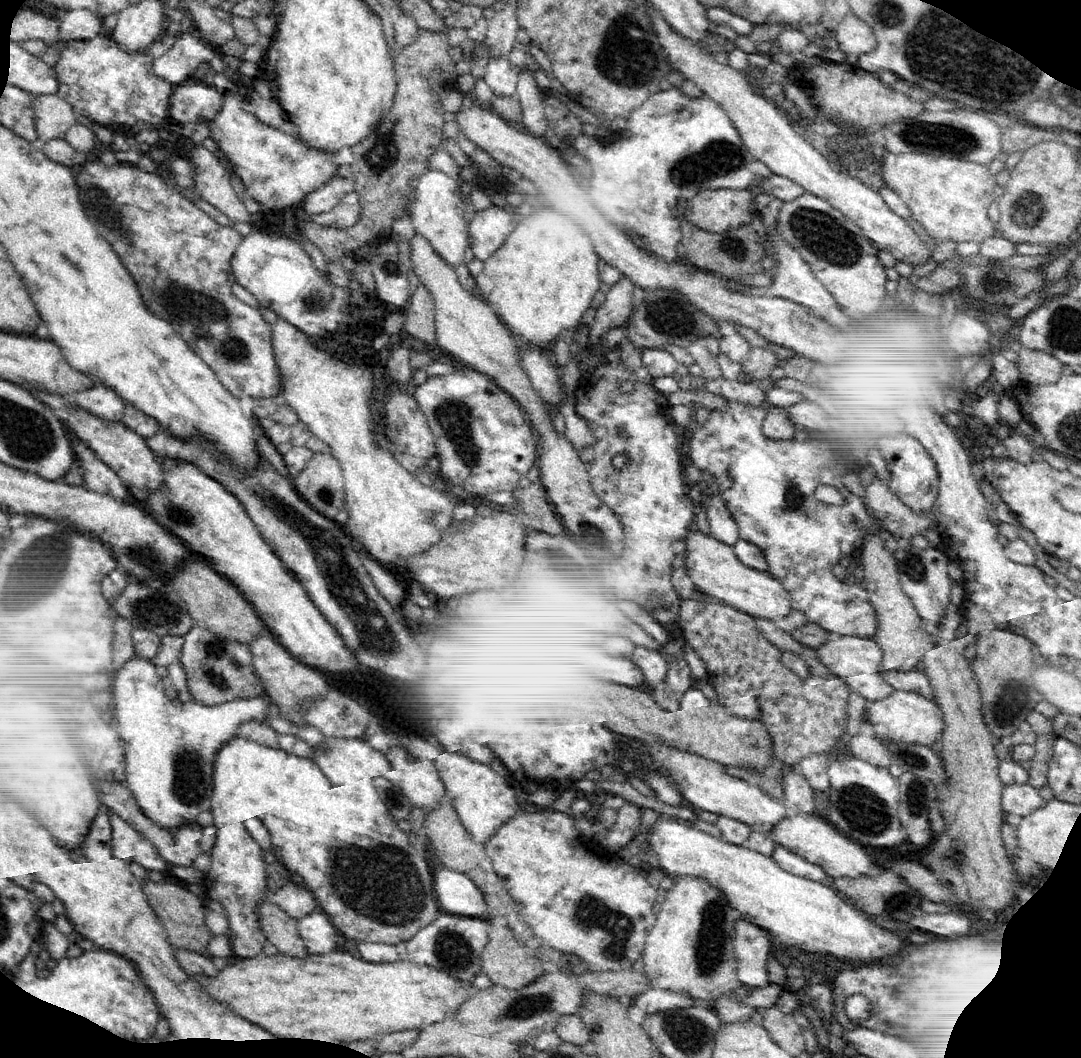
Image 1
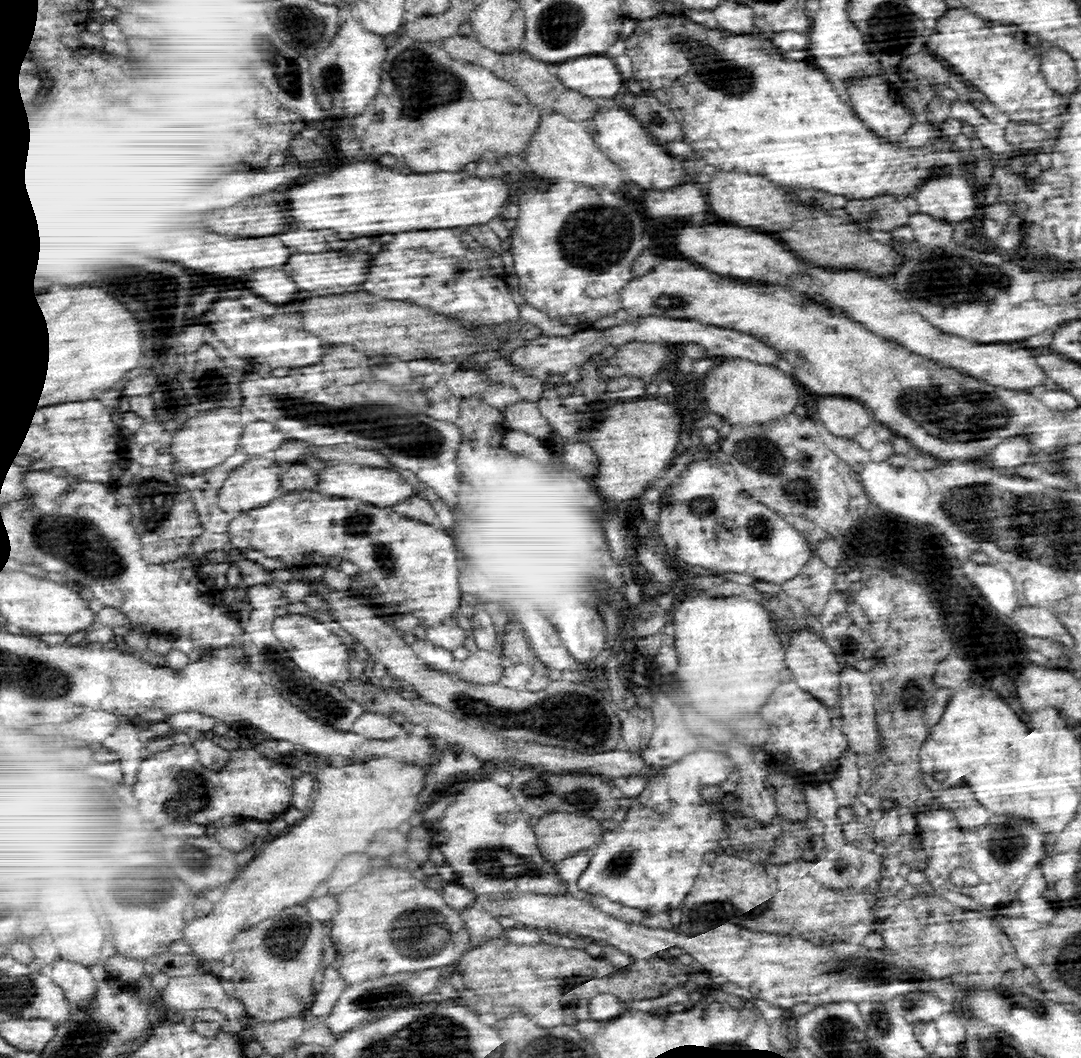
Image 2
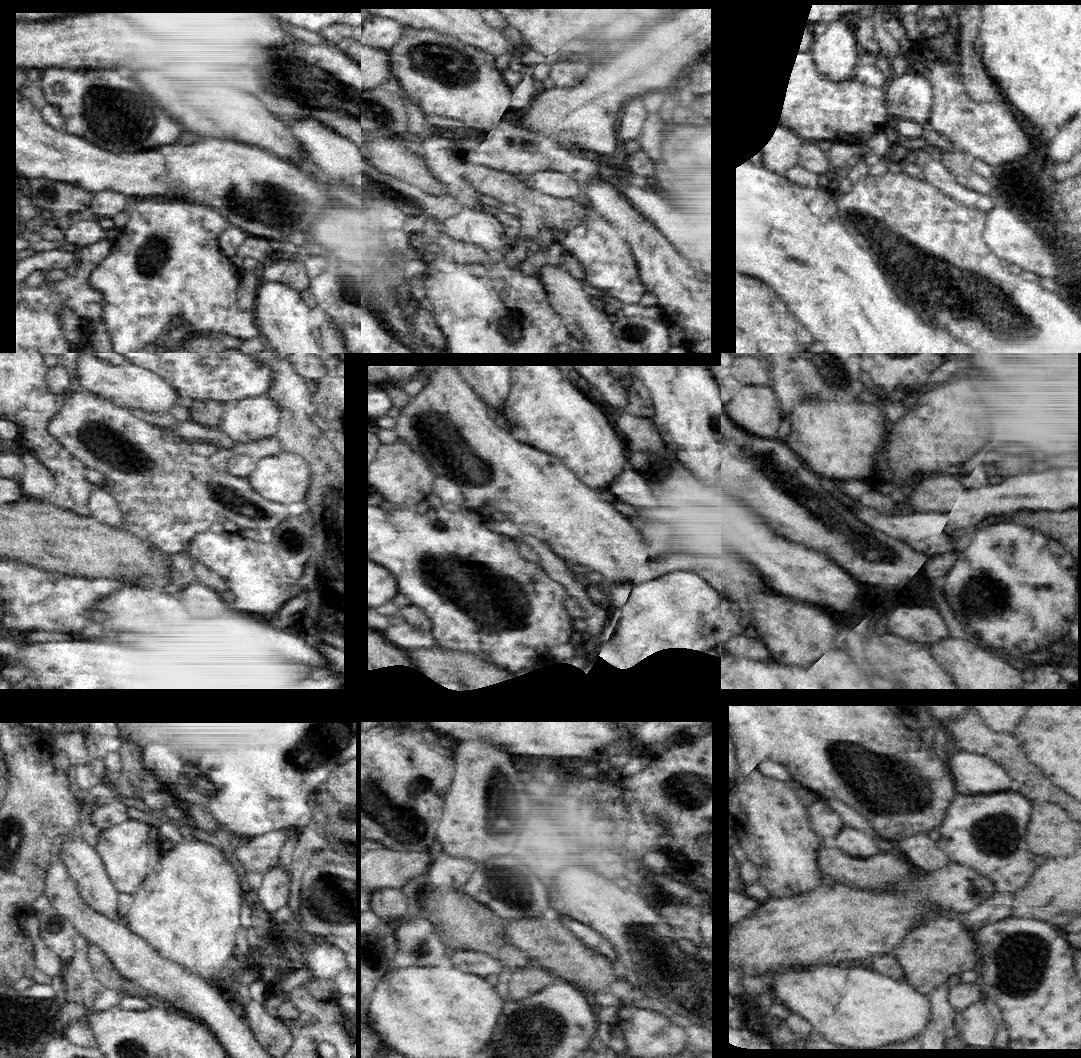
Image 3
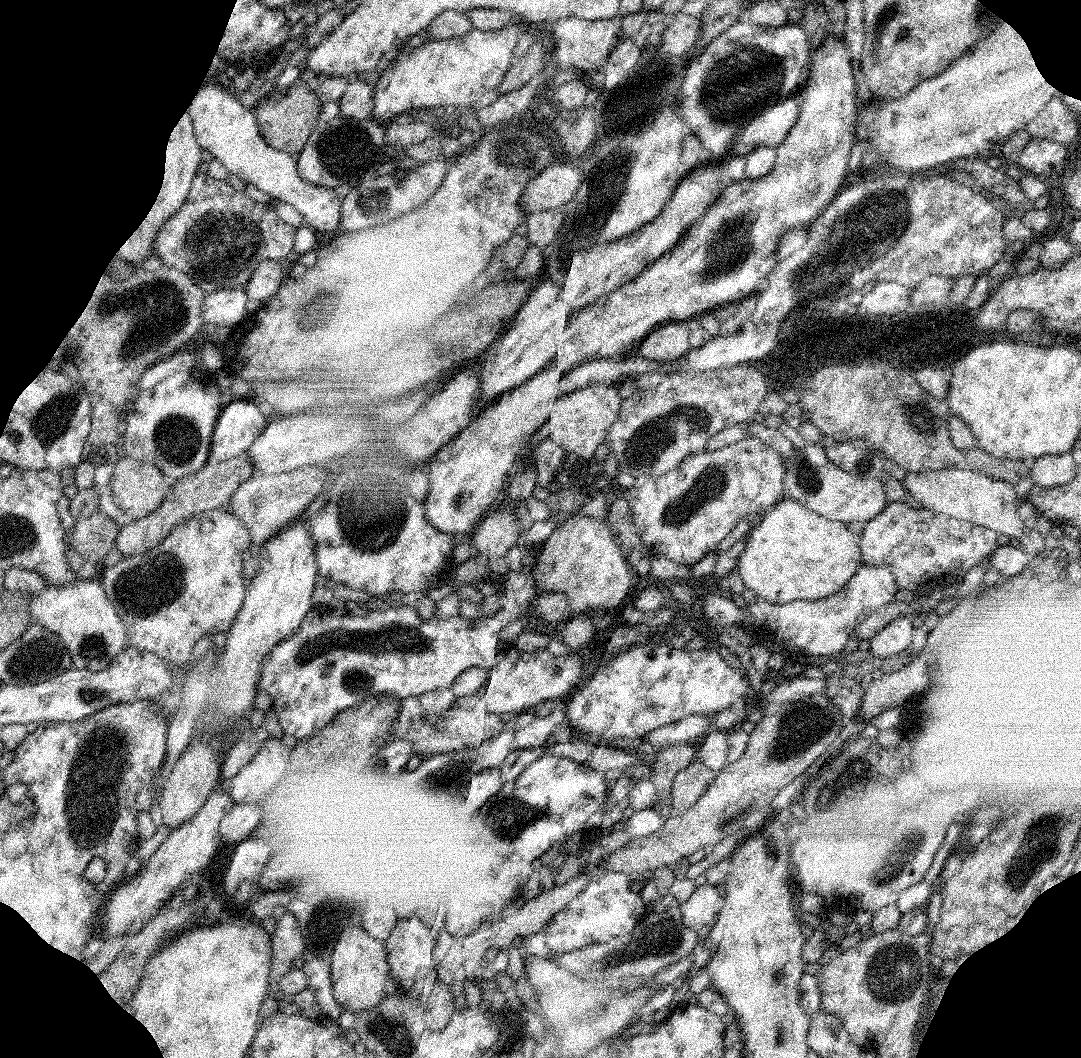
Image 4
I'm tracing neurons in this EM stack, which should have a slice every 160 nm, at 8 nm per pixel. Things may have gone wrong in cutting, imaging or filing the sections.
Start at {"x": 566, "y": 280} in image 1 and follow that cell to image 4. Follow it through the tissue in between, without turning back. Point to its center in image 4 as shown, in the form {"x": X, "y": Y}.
{"x": 791, "y": 553}

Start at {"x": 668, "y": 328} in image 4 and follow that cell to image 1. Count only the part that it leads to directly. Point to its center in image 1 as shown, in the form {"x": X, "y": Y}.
{"x": 320, "y": 483}

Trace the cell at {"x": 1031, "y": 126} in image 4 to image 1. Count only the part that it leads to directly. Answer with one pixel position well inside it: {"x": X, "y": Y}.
{"x": 53, "y": 116}

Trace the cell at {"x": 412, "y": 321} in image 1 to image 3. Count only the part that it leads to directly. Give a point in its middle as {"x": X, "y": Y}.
{"x": 105, "y": 971}

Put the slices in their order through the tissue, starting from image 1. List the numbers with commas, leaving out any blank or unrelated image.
1, 3, 2, 4

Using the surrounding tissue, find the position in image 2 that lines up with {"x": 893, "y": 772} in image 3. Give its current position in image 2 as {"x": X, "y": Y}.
{"x": 671, "y": 65}

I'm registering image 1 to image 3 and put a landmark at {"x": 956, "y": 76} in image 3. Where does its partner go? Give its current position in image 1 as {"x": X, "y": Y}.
{"x": 236, "y": 97}

